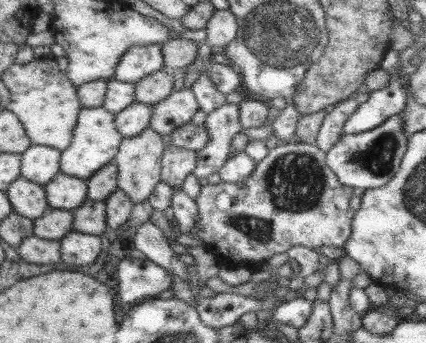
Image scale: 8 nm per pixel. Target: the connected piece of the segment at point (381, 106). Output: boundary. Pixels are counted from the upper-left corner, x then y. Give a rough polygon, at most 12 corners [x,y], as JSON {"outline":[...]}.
{"outline":[[398,51],[381,63],[389,84],[346,120],[342,134],[370,131],[406,107],[409,77],[400,79]]}

